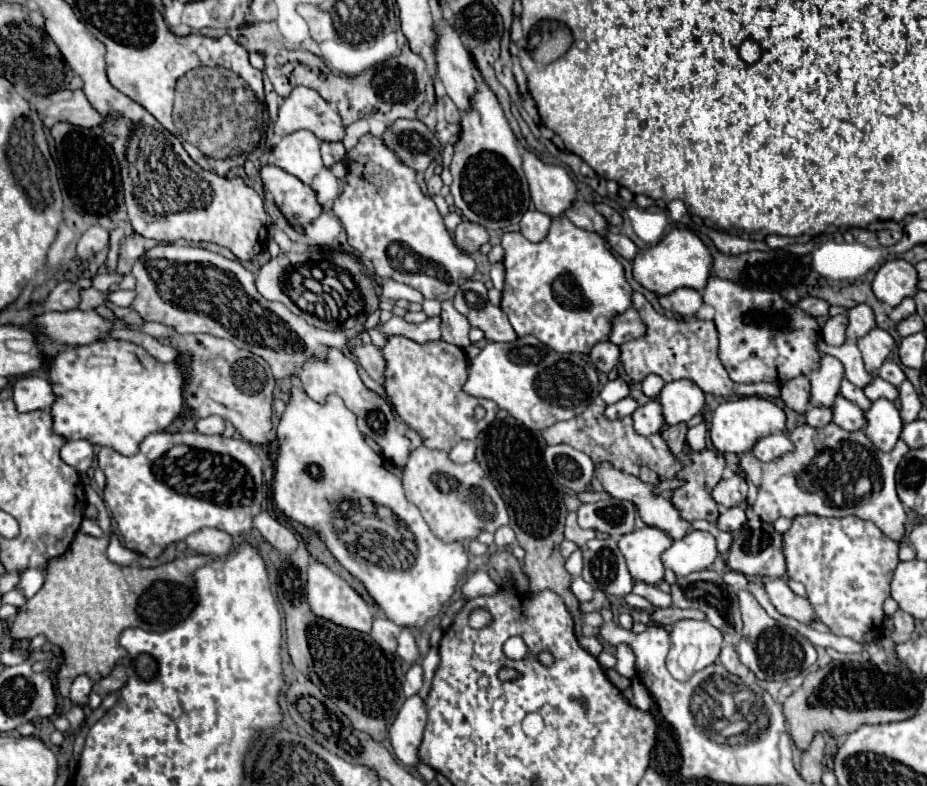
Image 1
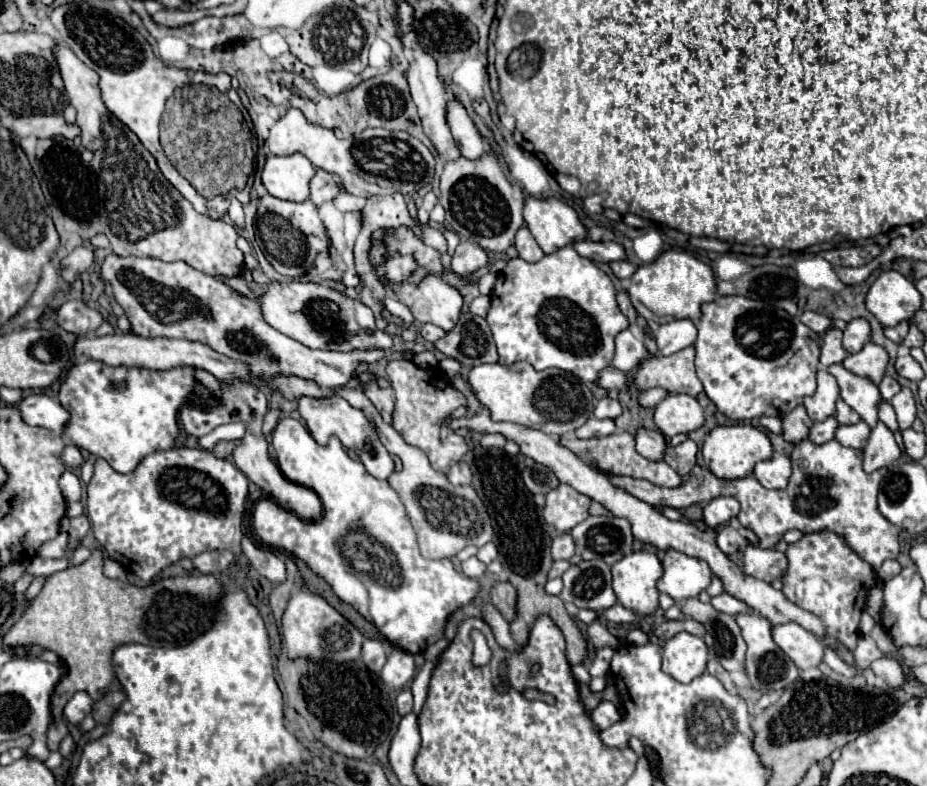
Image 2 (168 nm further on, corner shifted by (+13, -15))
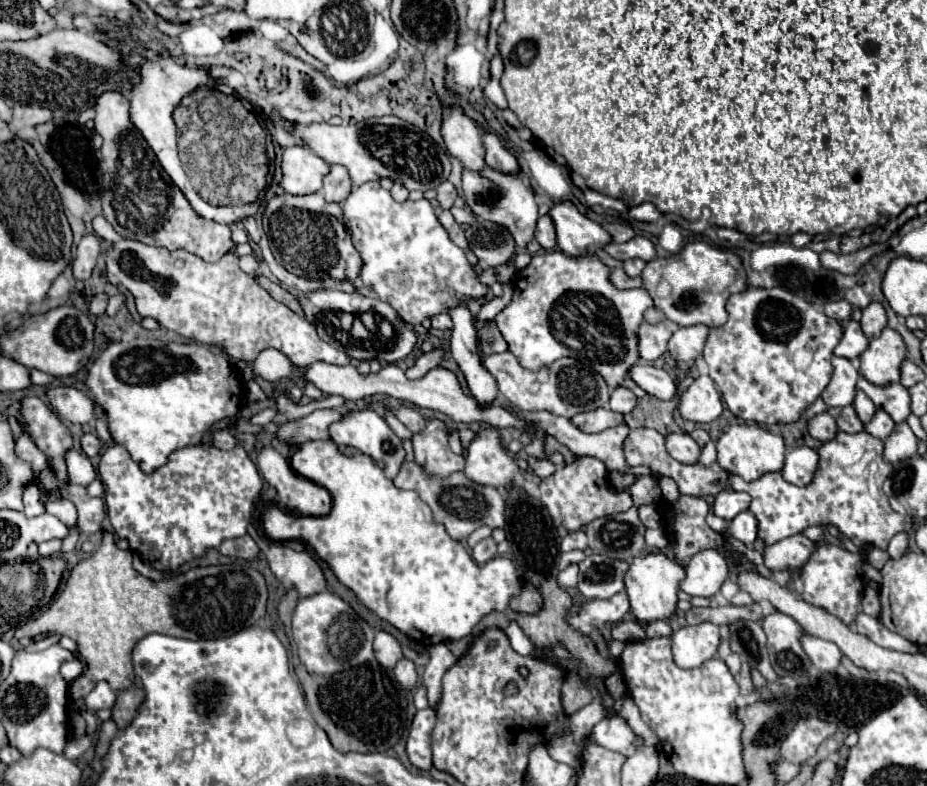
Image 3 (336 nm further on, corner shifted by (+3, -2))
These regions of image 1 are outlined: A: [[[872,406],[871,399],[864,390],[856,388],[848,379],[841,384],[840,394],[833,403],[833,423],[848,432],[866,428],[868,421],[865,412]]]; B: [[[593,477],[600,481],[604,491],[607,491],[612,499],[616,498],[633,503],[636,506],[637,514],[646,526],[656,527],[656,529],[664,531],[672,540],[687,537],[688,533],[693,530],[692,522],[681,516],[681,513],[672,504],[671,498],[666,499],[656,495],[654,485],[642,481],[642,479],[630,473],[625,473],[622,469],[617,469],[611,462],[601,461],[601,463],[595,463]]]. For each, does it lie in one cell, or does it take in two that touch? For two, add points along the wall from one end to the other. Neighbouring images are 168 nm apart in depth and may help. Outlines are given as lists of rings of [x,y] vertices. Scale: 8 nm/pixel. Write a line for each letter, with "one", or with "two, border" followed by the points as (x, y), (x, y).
A: two, border (840, 394), (856, 404), (864, 412)
B: one

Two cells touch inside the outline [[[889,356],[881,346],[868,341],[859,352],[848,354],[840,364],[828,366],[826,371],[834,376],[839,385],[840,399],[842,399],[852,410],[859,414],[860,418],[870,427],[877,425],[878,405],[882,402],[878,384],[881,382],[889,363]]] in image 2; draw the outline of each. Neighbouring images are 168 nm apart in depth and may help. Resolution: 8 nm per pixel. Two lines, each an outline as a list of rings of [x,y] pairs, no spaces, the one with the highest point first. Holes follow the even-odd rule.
[[[868,341],[859,352],[848,354],[842,364],[853,374],[867,378],[878,385],[886,373],[889,360],[885,348]]]
[[[842,363],[832,364],[826,371],[837,380],[840,399],[855,410],[870,427],[877,425],[878,405],[882,402],[878,385],[867,378],[853,374]]]

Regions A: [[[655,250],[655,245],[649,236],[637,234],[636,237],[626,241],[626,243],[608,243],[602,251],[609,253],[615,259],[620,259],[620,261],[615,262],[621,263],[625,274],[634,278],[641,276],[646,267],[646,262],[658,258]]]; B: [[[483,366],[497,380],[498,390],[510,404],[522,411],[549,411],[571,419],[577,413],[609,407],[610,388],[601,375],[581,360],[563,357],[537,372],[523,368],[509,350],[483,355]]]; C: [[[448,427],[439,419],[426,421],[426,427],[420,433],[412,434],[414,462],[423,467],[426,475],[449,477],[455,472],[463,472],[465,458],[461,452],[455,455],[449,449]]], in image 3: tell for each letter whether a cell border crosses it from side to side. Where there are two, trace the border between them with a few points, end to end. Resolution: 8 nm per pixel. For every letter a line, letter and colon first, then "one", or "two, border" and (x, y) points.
A: two, border (646, 261), (635, 257), (626, 259), (621, 263)
B: one
C: one

